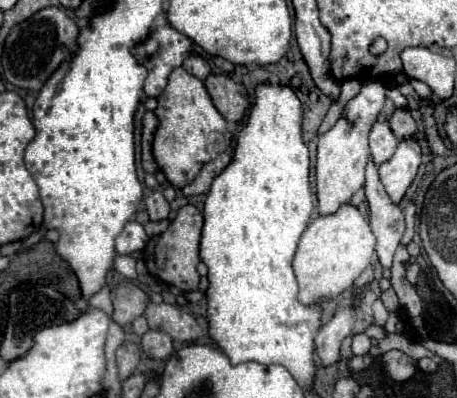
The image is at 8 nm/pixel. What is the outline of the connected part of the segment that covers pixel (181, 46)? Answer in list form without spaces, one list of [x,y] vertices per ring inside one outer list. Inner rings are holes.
[[[171,25],[153,29],[147,39],[133,47],[133,57],[139,65],[147,69],[147,79],[143,87],[147,97],[157,97],[165,89],[169,73],[185,61],[189,51],[191,39],[175,31]],[[159,33],[163,33],[163,47]]]

